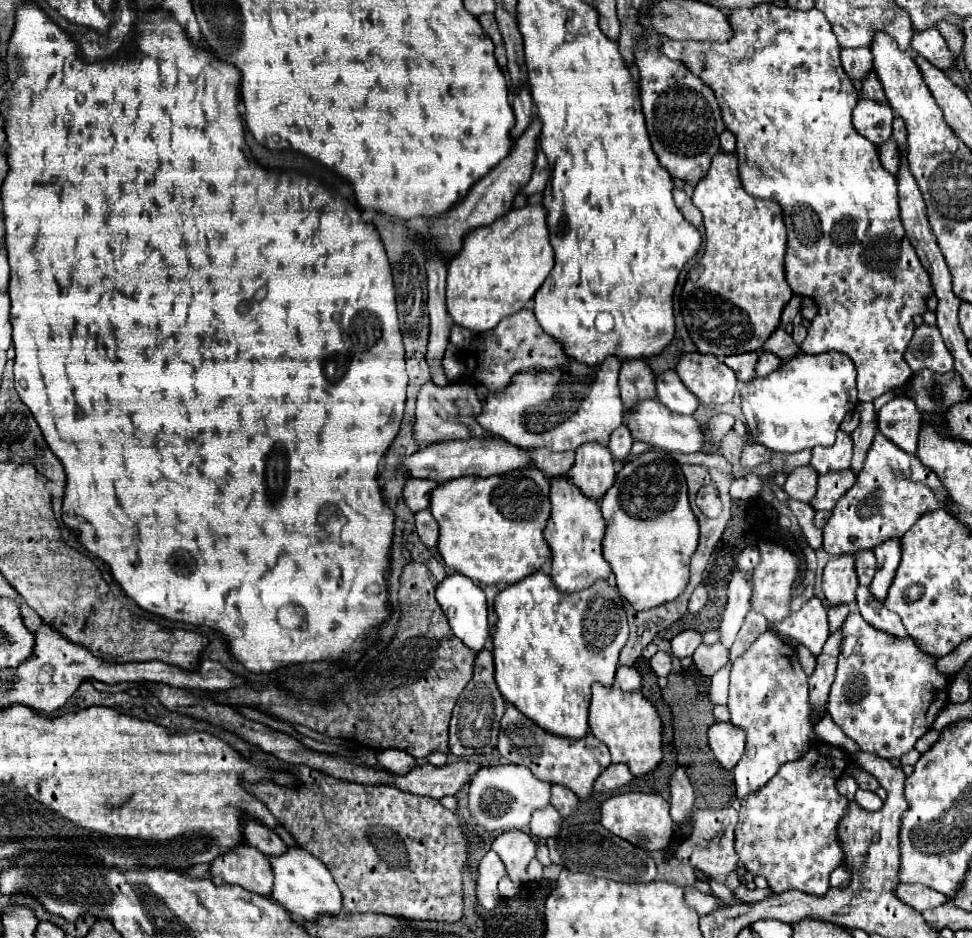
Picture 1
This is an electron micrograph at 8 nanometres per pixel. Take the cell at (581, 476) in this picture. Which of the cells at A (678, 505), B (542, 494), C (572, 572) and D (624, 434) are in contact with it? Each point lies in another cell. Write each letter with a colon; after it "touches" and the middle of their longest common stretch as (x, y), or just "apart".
A: touches (611, 486)
B: apart
C: touches (579, 491)
D: touches (612, 455)

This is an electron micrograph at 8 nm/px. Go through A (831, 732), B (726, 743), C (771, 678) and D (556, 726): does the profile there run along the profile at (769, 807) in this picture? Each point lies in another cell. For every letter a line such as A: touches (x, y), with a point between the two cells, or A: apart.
A: touches (835, 746)
B: apart
C: touches (777, 772)
D: apart

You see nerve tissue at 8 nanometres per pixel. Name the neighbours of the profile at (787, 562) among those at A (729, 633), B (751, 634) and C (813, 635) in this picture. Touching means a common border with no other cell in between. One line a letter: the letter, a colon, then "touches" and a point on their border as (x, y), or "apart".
A: touches (752, 595)
B: touches (763, 617)
C: touches (781, 618)

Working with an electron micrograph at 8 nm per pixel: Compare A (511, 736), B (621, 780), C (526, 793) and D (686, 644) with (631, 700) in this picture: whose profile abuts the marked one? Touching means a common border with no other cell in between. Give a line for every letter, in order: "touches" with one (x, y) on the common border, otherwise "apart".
A: touches (604, 744)
B: touches (626, 766)
C: apart
D: apart

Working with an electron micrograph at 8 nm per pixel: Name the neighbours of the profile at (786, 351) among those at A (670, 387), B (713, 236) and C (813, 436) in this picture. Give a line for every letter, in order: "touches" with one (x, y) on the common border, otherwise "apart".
A: apart
B: touches (770, 335)
C: touches (793, 357)

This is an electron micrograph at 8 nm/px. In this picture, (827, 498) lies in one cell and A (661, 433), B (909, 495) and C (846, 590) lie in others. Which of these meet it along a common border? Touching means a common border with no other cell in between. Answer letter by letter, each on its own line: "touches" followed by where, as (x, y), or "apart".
A: apart
B: touches (845, 492)
C: apart

